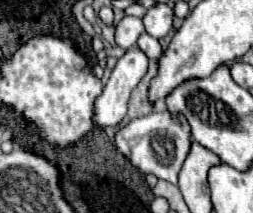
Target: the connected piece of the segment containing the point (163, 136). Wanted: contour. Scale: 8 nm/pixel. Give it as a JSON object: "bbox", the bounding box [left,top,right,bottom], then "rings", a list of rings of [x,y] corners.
{"bbox":[116,110,192,184],"rings":[[[164,110],[164,112],[152,112],[144,118],[136,118],[132,120],[128,126],[124,126],[122,130],[116,132],[116,148],[120,152],[124,152],[124,156],[128,160],[132,160],[132,164],[146,174],[156,174],[162,180],[168,180],[172,184],[176,184],[178,180],[178,172],[182,168],[184,158],[188,156],[192,138],[190,138],[190,126],[184,120],[182,114],[178,114],[176,118]]]}

